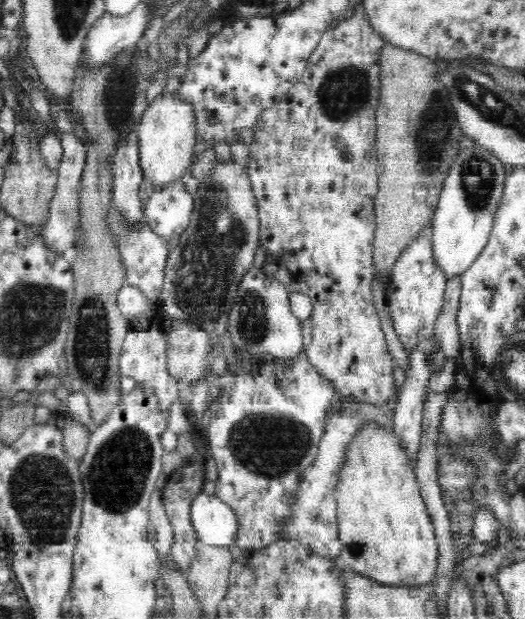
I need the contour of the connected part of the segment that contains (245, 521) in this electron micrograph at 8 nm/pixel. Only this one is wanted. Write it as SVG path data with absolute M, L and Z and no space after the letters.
M303 346L294 358L277 360L273 356L273 360L270 358L268 364L262 364L262 372L258 372L258 374L248 372L240 376L227 372L224 376L219 377L210 373L203 379L193 382L185 391L180 392L180 398L178 398L177 402L181 404L182 409L189 413L192 424L197 424L198 429L205 428L205 432L207 432L207 442L209 442L209 448L211 449L211 454L213 454L218 470L218 478L215 482L215 494L226 502L226 504L229 504L238 515L239 527L235 544L239 548L243 550L260 548L260 546L264 546L268 542L280 540L280 534L284 532L287 524L291 523L291 520L295 517L295 512L297 511L297 494L300 490L300 481L303 477L302 473L307 468L310 468L316 460L316 455L319 451L319 442L322 434L324 434L327 409L330 405L336 403L337 395L338 393L333 382L311 363Z

